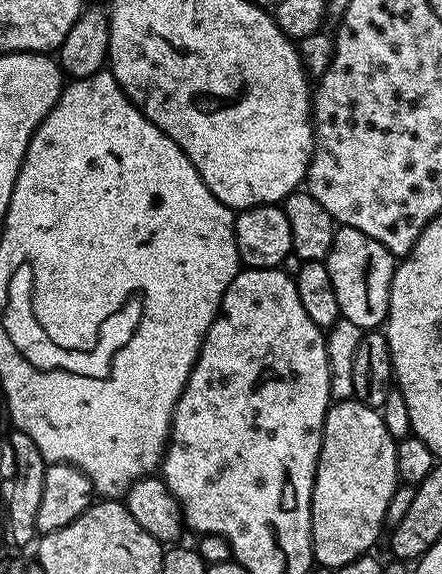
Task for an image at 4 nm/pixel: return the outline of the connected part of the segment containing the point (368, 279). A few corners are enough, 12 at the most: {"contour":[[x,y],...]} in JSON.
{"contour":[[363,230],[333,234],[323,263],[340,319],[377,330],[395,258]]}

